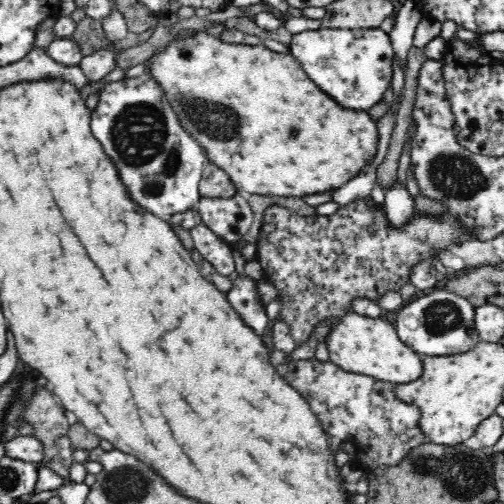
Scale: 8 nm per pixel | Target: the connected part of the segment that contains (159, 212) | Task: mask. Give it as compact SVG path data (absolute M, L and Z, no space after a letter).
M124 77L108 83L98 94L98 103L90 111L90 128L118 170L128 198L161 219L195 210L207 156L174 118L170 107L159 102L154 82L146 77Z

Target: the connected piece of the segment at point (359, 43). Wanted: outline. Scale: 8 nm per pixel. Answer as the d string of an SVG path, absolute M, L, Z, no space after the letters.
M324 28L293 34L290 53L312 82L338 106L350 111L371 112L382 99L392 75L393 37L378 28Z

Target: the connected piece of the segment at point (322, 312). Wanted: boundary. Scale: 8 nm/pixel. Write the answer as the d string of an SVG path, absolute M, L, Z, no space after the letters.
M369 198L367 199L360 199L359 201L355 201L354 203L350 203L348 206L340 207L338 211L332 216L298 216L296 212L293 212L289 209L282 208L282 206L272 205L268 207L263 216L264 223L261 228L260 236L258 239L258 258L256 259L264 270L264 275L268 276L270 280L273 280L279 288L285 288L287 292L289 292L289 299L280 298L282 300L282 310L281 310L281 318L283 318L290 326L291 326L291 334L295 339L297 345L305 342L309 335L311 334L312 330L318 325L322 320L326 318L331 318L334 320L338 319L340 316L343 316L344 312L350 311L350 302L353 297L369 297L376 301L381 295L385 293L386 290L393 289L395 291L402 291L401 287L408 283L408 268L410 268L410 264L414 264L423 260L424 257L433 257L431 254L431 249L434 247L444 248L454 248L459 242L459 232L465 232L460 224L455 223L450 218L447 218L446 222L435 222L435 220L431 220L430 218L416 218L410 226L406 226L406 228L400 229L390 229L387 228L383 218L383 208L374 207L372 200Z

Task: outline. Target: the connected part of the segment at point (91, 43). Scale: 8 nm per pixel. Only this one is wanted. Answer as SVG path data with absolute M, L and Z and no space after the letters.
M88 15L75 23L71 39L74 41L74 45L80 49L82 56L98 52L106 48L110 42L102 29L101 20L88 17Z

